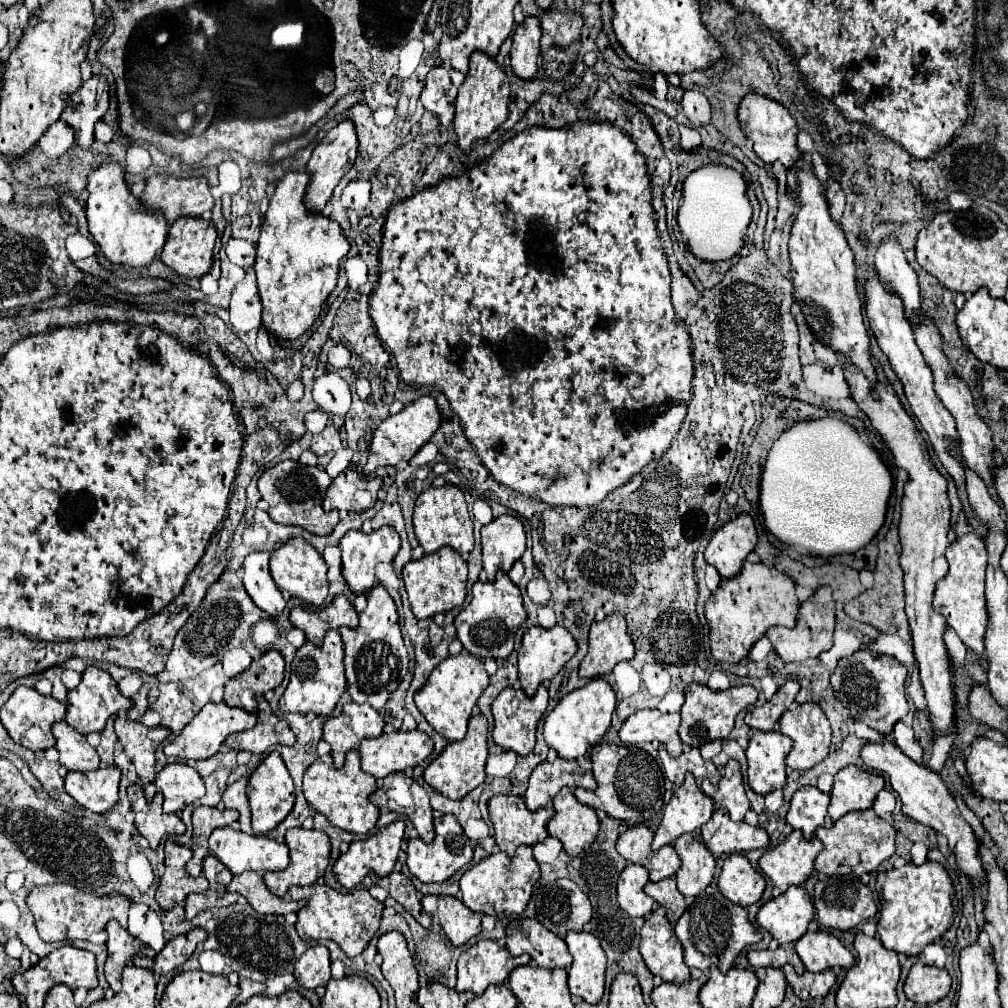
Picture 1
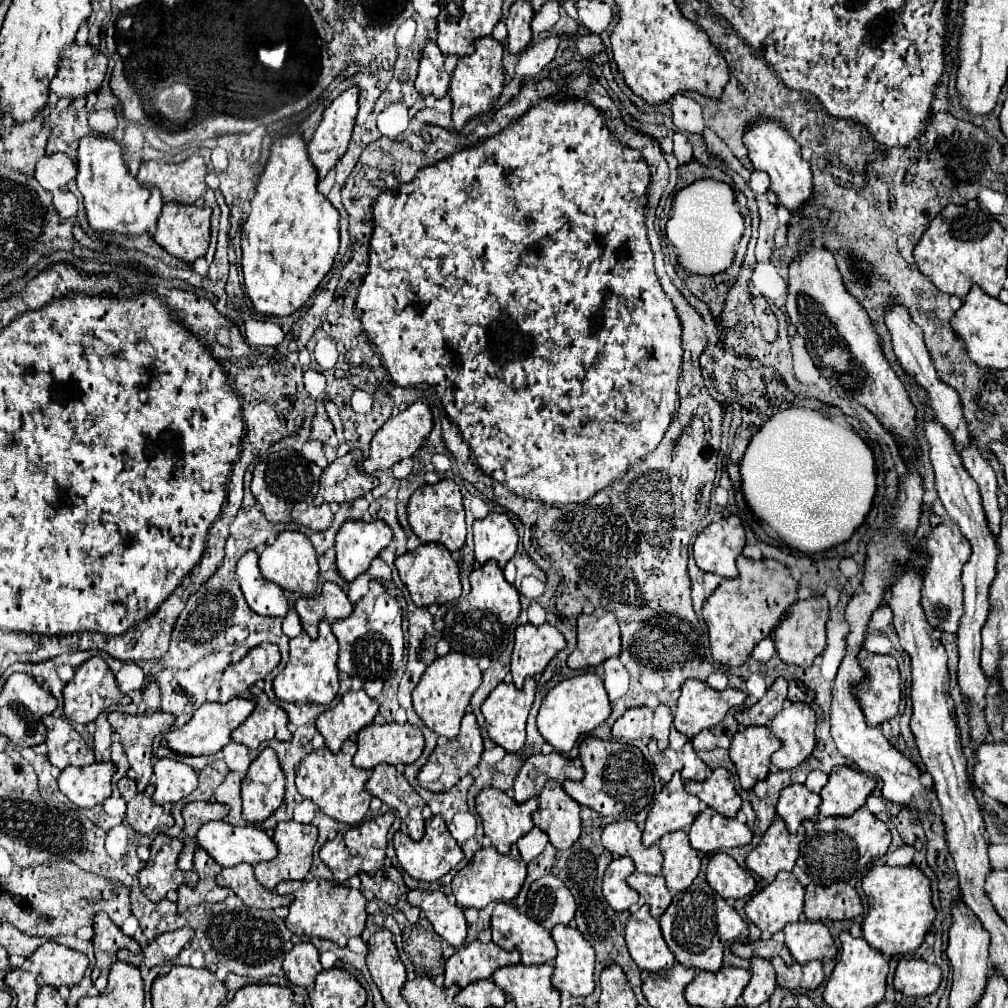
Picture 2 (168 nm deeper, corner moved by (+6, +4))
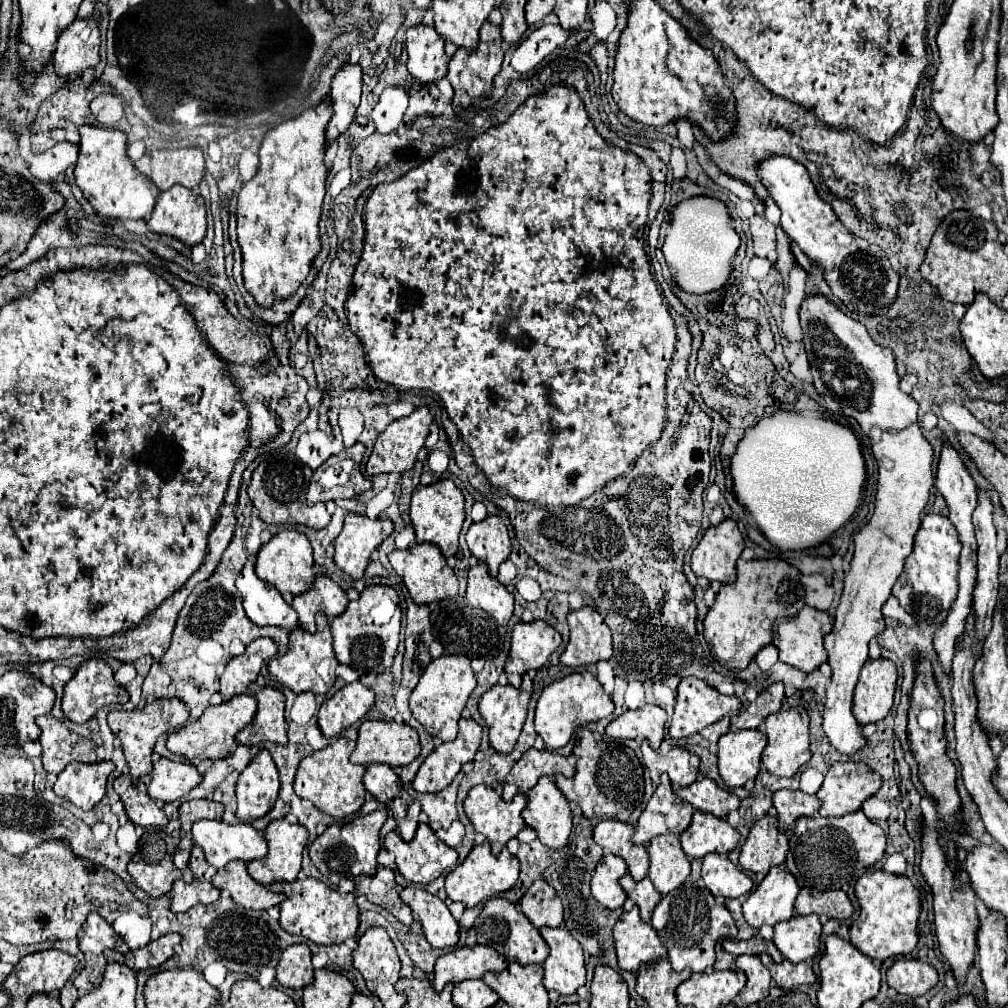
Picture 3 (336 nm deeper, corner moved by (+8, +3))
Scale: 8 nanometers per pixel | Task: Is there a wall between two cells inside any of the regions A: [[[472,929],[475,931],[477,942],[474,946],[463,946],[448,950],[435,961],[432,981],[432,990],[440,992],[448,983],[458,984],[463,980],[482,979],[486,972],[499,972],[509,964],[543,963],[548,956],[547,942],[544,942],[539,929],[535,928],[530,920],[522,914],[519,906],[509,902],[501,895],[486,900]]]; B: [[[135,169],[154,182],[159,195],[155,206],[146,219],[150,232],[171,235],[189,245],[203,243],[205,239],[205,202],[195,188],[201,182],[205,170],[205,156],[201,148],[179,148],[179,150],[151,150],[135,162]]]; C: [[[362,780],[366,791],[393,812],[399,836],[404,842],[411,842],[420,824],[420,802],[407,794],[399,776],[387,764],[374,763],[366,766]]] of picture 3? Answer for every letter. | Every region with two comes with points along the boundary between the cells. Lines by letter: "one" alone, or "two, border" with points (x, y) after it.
A: two, border (478, 943), (495, 949), (508, 962)
B: two, border (189, 189), (175, 183), (160, 191)
C: one

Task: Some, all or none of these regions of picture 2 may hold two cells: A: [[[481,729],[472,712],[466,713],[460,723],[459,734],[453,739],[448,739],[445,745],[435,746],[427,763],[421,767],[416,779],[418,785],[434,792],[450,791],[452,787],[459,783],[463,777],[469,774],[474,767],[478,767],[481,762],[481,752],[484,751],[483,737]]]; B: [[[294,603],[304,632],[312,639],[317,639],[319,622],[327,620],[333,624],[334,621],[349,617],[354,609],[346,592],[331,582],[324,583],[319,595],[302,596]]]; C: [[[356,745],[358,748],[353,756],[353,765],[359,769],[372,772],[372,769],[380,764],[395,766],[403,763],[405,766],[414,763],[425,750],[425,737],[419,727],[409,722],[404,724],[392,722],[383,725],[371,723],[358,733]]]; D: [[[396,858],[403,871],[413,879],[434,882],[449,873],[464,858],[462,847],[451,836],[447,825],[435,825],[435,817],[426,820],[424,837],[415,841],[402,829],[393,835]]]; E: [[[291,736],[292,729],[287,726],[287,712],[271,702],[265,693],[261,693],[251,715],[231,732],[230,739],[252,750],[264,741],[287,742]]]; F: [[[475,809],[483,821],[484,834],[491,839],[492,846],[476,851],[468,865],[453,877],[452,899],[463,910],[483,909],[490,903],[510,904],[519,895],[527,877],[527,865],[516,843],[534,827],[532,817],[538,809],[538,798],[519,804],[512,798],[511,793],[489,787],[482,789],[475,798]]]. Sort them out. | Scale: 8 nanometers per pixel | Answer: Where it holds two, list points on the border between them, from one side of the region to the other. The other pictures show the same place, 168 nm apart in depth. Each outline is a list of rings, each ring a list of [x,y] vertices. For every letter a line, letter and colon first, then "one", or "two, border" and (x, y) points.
A: one
B: one
C: one
D: one
E: one
F: two, border (515, 845), (505, 853), (501, 853), (494, 846), (491, 846)

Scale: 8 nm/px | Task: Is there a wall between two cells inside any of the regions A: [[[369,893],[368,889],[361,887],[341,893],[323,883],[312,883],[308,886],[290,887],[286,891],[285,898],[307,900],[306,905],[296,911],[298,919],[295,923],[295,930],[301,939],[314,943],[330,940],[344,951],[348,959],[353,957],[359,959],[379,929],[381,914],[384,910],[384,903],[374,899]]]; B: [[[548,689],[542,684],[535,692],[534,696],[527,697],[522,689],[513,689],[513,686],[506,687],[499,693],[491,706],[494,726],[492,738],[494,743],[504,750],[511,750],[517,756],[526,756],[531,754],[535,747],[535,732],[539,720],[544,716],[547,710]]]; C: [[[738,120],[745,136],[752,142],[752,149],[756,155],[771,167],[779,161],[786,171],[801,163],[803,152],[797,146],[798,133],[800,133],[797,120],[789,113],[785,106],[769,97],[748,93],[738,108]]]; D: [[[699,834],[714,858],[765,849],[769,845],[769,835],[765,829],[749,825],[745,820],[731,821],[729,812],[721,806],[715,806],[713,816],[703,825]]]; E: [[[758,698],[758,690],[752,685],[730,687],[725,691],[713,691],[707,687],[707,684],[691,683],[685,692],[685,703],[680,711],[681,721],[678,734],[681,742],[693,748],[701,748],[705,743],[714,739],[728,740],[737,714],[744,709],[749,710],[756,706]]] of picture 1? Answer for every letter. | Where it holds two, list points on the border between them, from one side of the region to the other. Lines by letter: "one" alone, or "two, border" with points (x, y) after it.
A: one
B: one
C: one
D: one
E: one

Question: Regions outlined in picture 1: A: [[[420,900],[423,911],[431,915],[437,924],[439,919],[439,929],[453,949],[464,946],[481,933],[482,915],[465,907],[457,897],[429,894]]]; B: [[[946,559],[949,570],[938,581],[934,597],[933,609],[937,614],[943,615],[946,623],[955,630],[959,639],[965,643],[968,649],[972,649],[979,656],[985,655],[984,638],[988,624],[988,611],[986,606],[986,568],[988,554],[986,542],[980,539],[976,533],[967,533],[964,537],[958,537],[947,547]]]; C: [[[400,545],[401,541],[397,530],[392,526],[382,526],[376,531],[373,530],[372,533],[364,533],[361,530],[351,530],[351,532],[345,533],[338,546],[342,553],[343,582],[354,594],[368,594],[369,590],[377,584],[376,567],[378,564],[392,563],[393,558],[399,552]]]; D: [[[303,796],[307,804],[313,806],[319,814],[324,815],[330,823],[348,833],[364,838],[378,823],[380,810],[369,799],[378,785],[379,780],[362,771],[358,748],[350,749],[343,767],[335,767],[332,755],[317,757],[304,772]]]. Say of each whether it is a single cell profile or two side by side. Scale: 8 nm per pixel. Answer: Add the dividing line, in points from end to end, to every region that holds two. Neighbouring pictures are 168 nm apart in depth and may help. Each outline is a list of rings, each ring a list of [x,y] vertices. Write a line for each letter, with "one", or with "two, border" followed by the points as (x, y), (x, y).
A: one
B: one
C: one
D: one

